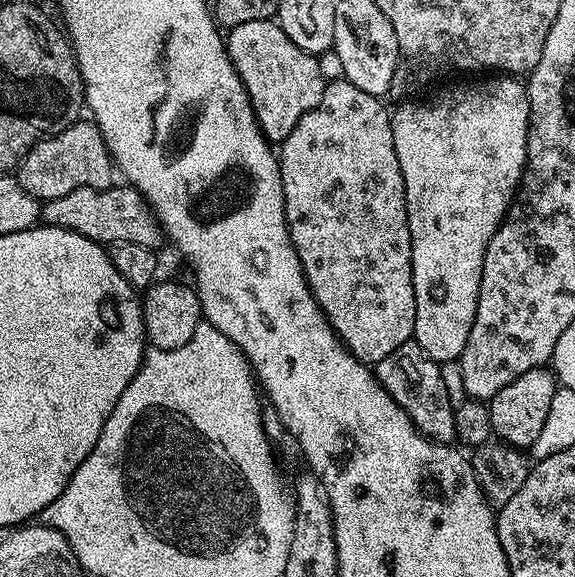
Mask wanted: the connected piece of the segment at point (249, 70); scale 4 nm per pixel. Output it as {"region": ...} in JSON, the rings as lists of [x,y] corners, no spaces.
{"region":[[[275,19],[242,22],[242,26],[227,29],[226,47],[236,72],[242,78],[244,89],[252,99],[252,109],[256,112],[256,121],[260,123],[264,137],[269,142],[282,142],[290,134],[290,130],[294,130],[294,126],[302,116],[310,110],[314,110],[322,98],[326,81],[319,73],[317,57],[294,46],[294,42],[290,42],[290,38],[280,29],[280,25]]]}

